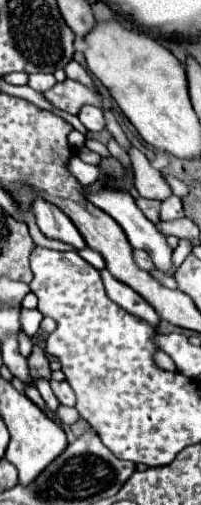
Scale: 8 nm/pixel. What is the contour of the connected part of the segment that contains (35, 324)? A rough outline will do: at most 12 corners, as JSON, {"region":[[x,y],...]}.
{"region":[[22,308],[22,330],[32,338],[42,322],[38,310]]}

